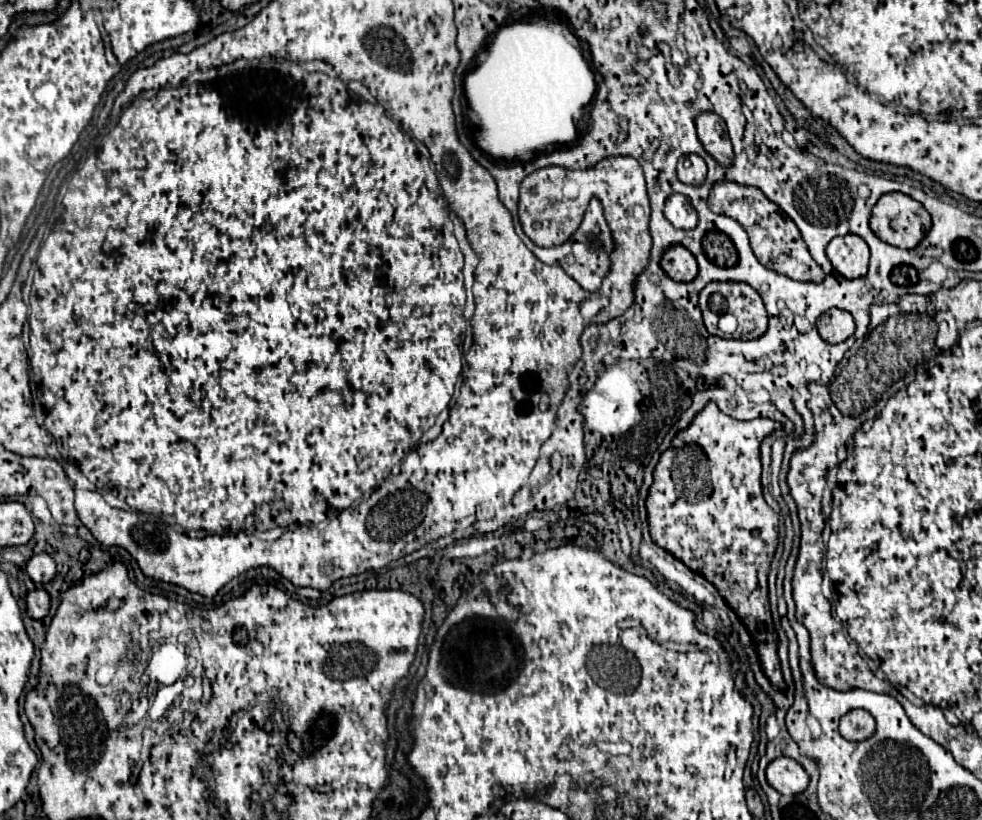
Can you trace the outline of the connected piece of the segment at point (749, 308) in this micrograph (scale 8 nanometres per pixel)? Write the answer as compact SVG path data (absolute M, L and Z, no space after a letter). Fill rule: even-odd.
M710 282L710 284L700 292L700 310L702 310L702 314L704 314L704 324L706 324L706 330L708 330L710 334L714 334L714 336L724 336L724 332L718 330L718 314L714 314L714 312L721 313L725 310L725 298L728 300L728 312L734 314L736 320L738 320L736 332L730 334L730 336L726 336L726 338L750 340L750 338L762 336L762 334L768 330L768 314L766 314L766 308L764 308L764 304L762 304L760 294L758 294L754 288L750 288L750 286L744 284L744 282ZM720 294L722 294L724 298L722 298ZM710 296L712 296L712 298L710 298Z

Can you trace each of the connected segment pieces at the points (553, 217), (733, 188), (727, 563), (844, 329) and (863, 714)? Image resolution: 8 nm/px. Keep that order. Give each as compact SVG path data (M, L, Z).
M612 156L598 162L590 170L570 170L562 166L546 166L530 176L526 176L520 184L520 202L518 214L520 224L526 236L538 246L558 246L564 244L580 226L584 212L588 208L588 200L596 196L600 198L606 214L606 222L612 230L614 250L610 254L610 272L604 278L604 286L600 288L600 296L606 298L606 310L602 312L602 322L622 316L634 304L634 288L638 276L650 264L650 202L646 194L646 182L640 164L630 156Z
M718 182L710 190L708 206L716 214L724 214L724 216L730 216L736 222L740 222L740 226L746 230L746 234L750 238L754 256L758 258L758 262L762 266L766 266L778 274L784 274L792 280L798 280L798 282L820 284L826 278L822 268L812 260L812 256L806 248L806 242L802 240L802 234L796 228L796 224L774 202L770 202L758 188L742 186L742 184L734 184L734 182Z
M710 402L694 418L694 422L672 440L672 446L662 454L654 470L654 484L650 488L646 506L652 540L660 548L672 552L690 570L702 574L720 590L730 608L738 614L738 618L746 624L748 632L752 634L752 640L758 646L764 674L776 688L784 690L786 684L782 678L780 660L776 652L778 634L772 624L768 602L768 570L778 544L778 514L764 502L760 486L760 442L772 430L781 428L780 423L768 418L740 422L736 418L722 414L718 406Z
M832 308L818 318L816 328L818 328L818 334L824 342L838 344L854 334L854 318L846 310Z
M850 710L840 720L840 734L850 742L868 740L874 732L874 716L870 716L870 712L866 710Z

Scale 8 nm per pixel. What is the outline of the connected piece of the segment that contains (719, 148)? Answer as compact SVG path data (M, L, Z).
M704 112L696 118L696 130L704 150L718 164L728 168L734 162L734 150L726 132L726 122L714 112Z

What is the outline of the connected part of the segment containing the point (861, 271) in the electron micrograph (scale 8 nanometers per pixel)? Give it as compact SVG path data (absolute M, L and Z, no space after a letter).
M846 234L846 236L836 236L828 248L826 248L828 260L832 262L834 270L848 278L862 278L868 272L868 244L856 236L856 234Z

